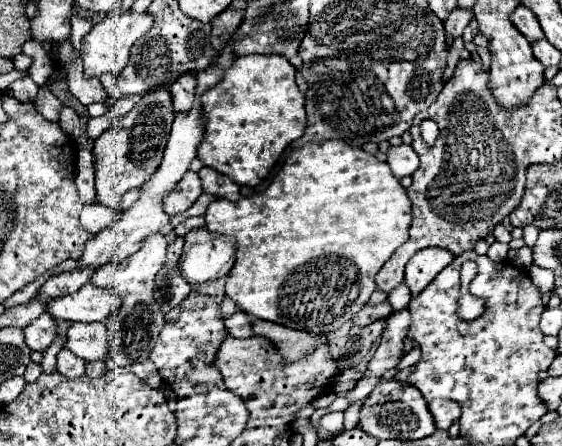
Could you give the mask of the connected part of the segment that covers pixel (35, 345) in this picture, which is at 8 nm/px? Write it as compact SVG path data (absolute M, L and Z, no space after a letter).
M42 313L42 317L24 327L24 333L26 343L32 351L46 351L58 337L58 325L48 313Z

